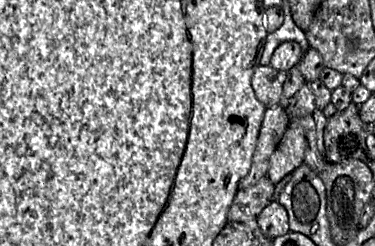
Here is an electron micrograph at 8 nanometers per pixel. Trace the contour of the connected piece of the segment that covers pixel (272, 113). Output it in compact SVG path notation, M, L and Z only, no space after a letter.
M285 106L266 108L251 167L240 180L238 189L245 189L267 175L269 159L282 140L289 123L290 118Z

